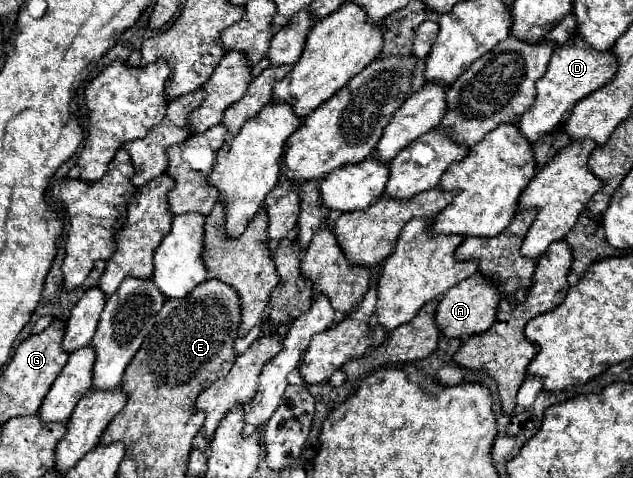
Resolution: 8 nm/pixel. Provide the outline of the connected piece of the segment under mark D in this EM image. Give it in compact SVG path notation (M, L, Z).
M576 35L568 39L566 45L554 47L554 55L550 59L546 75L536 81L536 101L532 109L524 113L524 117L520 117L520 123L518 123L520 133L530 143L538 143L542 137L552 133L558 127L558 123L562 123L572 113L574 103L578 99L590 95L592 91L608 83L614 73L616 73L614 57L610 53L592 53L592 49L588 49L584 41L580 41L580 37Z

